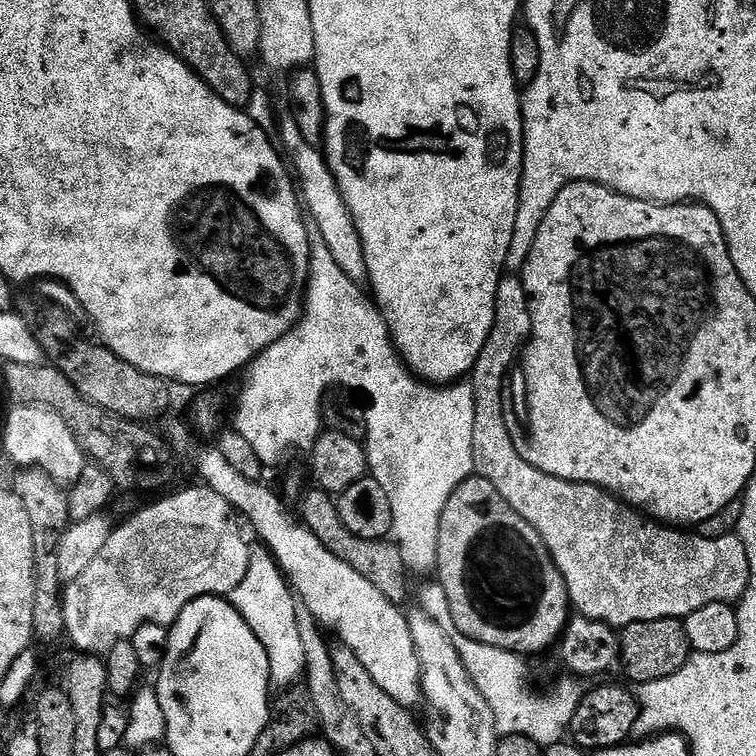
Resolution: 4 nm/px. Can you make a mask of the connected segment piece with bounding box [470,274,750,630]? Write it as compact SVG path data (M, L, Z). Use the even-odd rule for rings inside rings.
M508 274L503 277L498 286L498 294L494 302L494 326L490 330L490 334L486 338L486 346L482 346L482 354L478 354L478 362L472 367L470 373L470 383L474 390L474 402L476 403L476 418L474 424L474 450L476 451L476 466L479 475L485 476L488 481L498 490L498 494L502 494L502 498L510 505L518 514L522 514L522 518L526 518L526 522L530 522L530 526L534 526L534 530L538 530L540 537L546 542L546 546L550 550L550 554L554 558L554 562L558 566L558 570L562 574L562 578L568 587L568 598L571 607L577 613L591 620L597 620L603 624L617 630L622 630L626 626L630 626L634 622L650 622L651 620L661 620L662 618L670 618L678 620L683 617L694 614L694 610L702 610L702 606L710 606L710 602L722 602L723 604L732 604L739 601L744 595L744 591L748 588L748 579L750 578L750 562L746 554L746 546L740 540L739 535L723 536L722 538L702 538L699 534L690 533L688 530L677 530L675 527L659 523L647 516L643 512L629 508L627 504L616 499L611 492L605 492L603 488L594 486L593 484L575 484L569 480L562 478L554 478L550 474L546 474L542 469L536 467L531 459L526 458L516 449L516 444L512 441L512 432L508 429L508 408L504 405L504 387L508 384L508 371L512 368L512 363L517 363L518 357L523 353L527 343L532 339L532 319L530 318L530 306L528 305L528 295L524 289L524 281L519 275Z

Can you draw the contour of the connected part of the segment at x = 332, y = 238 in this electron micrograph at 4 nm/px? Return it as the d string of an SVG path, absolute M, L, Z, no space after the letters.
M291 118L281 119L280 132L284 135L284 140L288 143L288 148L292 151L292 160L296 163L294 176L298 181L298 190L302 195L303 203L306 205L306 212L309 217L316 219L316 228L319 239L330 246L330 254L334 254L334 259L351 280L357 282L367 281L368 271L366 270L366 254L362 250L362 238L358 234L358 226L354 226L354 218L338 190L338 182L330 170L327 160L324 158L321 149L310 146L306 138L302 138L302 133L298 131L298 126Z

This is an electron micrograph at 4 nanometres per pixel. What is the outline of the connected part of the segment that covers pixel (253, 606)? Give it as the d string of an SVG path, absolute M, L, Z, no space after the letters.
M263 546L253 547L251 553L246 578L234 586L230 593L230 603L238 610L238 614L242 614L246 626L254 630L258 642L262 642L266 658L270 662L272 684L278 686L277 689L288 690L299 685L296 683L301 683L306 666L305 647L298 634L295 614L298 600L272 553Z

